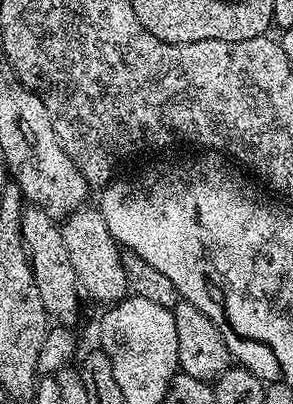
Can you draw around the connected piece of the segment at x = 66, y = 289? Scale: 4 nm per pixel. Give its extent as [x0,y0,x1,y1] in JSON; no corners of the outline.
[22,206,82,325]

